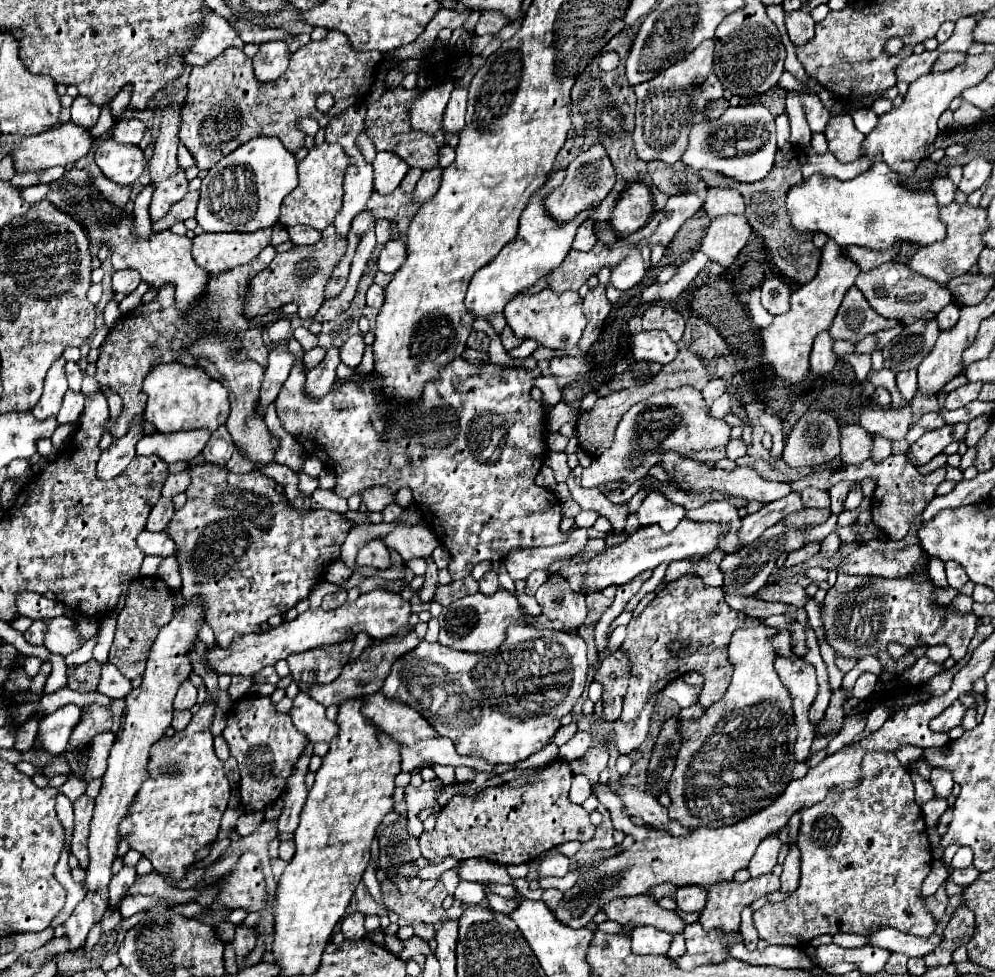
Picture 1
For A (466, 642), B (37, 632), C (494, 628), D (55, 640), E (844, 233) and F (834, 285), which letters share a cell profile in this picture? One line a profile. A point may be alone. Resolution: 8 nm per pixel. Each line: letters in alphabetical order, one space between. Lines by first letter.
A C
B
D
E
F

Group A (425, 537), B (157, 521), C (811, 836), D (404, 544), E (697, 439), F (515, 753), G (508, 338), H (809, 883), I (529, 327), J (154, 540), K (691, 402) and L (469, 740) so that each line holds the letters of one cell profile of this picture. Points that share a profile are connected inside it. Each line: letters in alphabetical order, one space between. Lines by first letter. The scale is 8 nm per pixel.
A D
B
C H
E K
F L
G
I
J

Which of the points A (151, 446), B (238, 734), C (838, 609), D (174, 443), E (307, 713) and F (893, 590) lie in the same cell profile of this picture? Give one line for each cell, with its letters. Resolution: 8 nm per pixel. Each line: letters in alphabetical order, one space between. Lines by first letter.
A D
B
C F
E

